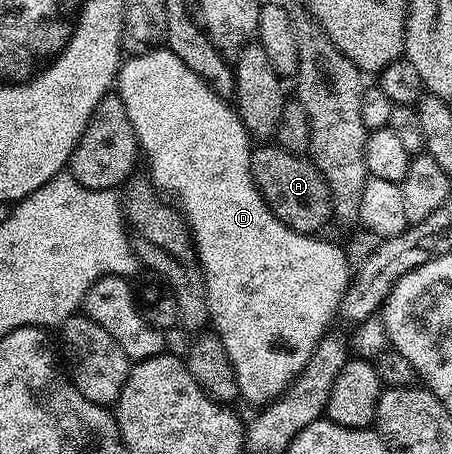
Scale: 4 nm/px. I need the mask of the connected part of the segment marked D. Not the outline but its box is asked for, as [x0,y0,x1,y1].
[118,48,354,408]

